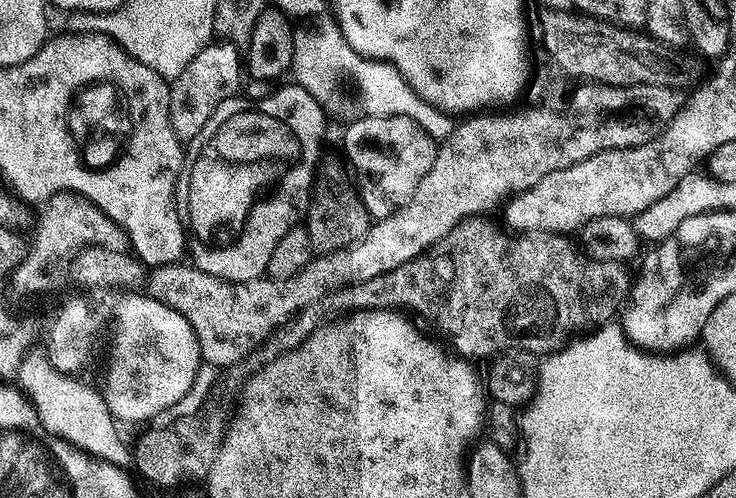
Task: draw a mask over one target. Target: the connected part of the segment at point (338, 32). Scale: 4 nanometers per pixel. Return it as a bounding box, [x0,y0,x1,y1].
[290,15,457,142]

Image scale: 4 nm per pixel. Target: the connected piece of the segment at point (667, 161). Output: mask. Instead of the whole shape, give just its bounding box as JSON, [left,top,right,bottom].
[503,124,717,234]

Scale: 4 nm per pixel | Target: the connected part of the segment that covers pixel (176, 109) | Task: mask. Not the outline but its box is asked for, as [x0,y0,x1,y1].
[170,42,242,142]

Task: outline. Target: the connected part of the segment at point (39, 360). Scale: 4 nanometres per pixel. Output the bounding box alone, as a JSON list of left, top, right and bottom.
[16,350,132,467]

